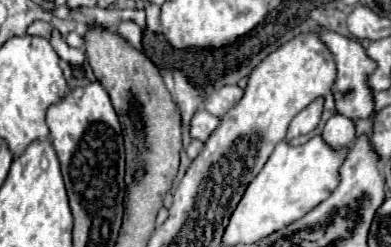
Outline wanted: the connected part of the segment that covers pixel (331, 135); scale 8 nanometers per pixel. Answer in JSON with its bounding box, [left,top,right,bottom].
[322,114,354,148]

